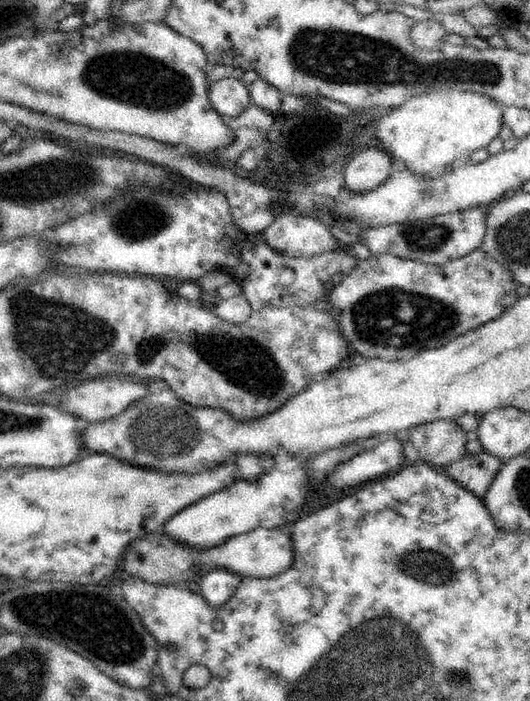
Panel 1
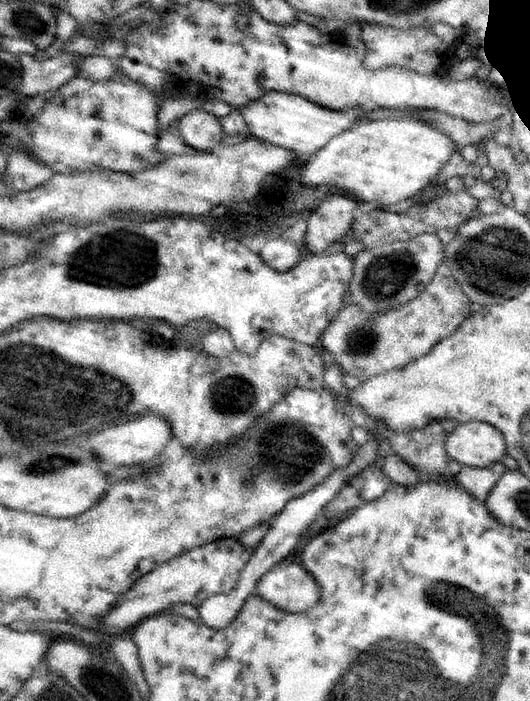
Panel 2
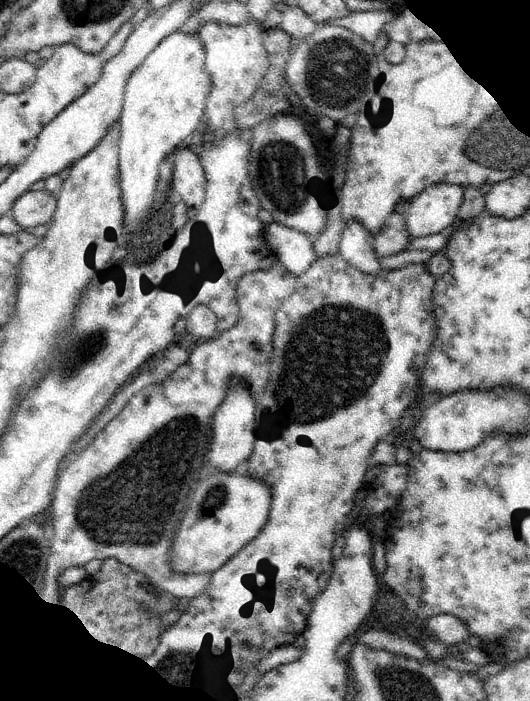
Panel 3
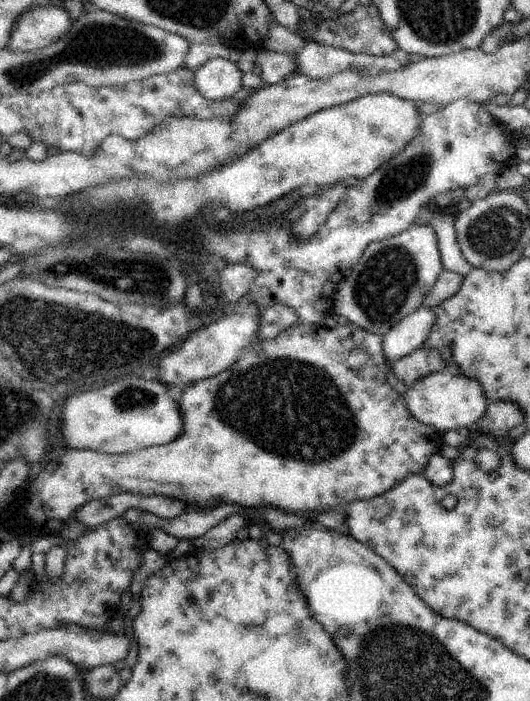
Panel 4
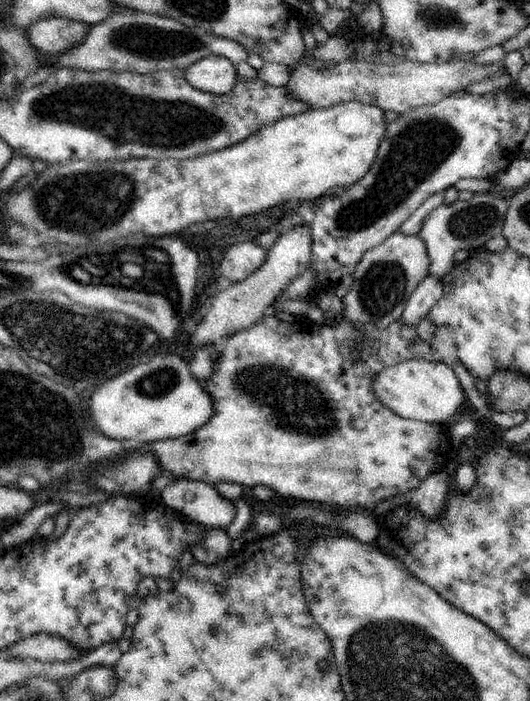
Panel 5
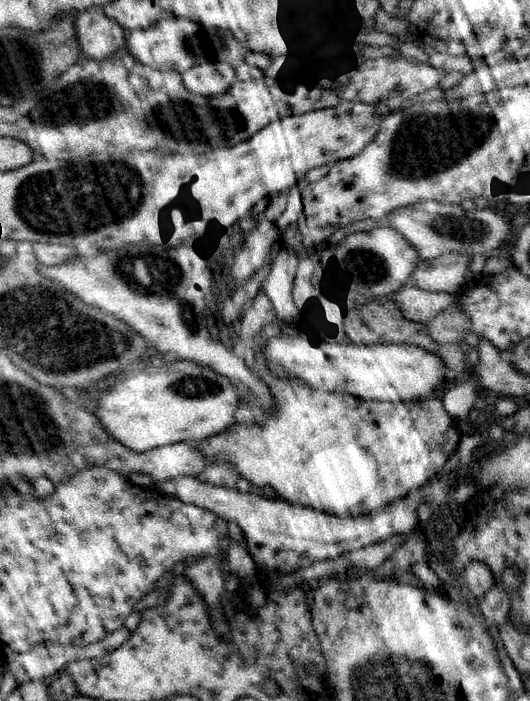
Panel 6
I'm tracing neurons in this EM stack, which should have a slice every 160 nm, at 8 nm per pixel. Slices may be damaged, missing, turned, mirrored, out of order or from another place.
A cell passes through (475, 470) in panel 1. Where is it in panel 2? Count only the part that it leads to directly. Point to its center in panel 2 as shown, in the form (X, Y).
(478, 482)

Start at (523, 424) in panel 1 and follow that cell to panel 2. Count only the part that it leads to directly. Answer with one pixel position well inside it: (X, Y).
(476, 445)

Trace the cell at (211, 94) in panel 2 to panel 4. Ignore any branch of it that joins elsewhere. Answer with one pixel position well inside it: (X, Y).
(362, 31)

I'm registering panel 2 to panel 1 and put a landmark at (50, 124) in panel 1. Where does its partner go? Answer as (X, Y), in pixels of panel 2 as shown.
(25, 183)

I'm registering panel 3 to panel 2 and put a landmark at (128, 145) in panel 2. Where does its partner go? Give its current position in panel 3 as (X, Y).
(7, 268)

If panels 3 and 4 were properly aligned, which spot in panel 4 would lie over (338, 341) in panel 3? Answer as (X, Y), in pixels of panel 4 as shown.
(309, 408)

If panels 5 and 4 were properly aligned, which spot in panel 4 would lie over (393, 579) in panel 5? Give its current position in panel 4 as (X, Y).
(390, 580)

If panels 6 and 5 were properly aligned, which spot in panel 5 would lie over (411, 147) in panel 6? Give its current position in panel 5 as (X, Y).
(406, 150)

